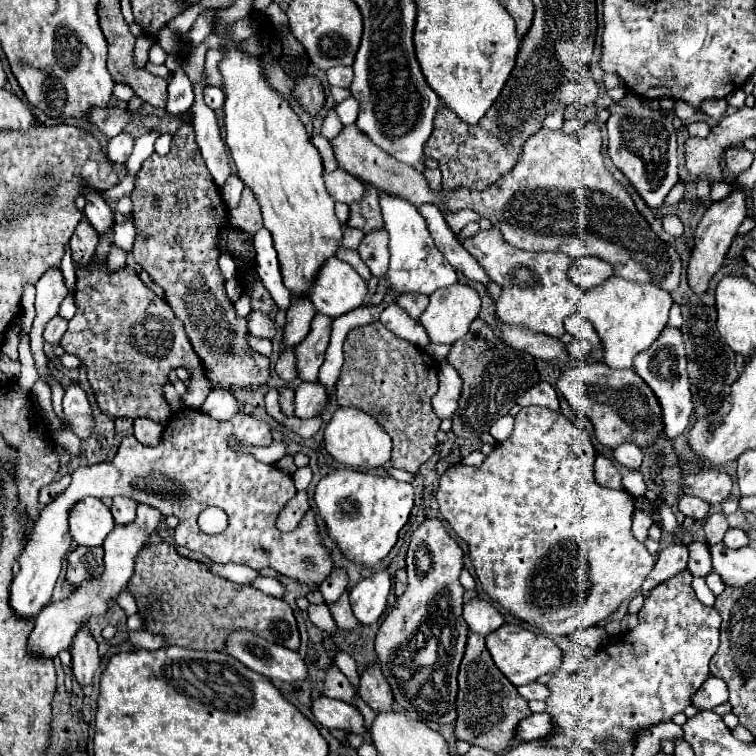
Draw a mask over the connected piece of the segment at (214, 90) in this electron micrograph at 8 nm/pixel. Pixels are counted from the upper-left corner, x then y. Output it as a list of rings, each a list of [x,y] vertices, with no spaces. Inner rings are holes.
[[[210,85],[210,87],[206,89],[206,105],[208,105],[210,109],[214,109],[214,111],[218,111],[218,109],[224,105],[224,93],[222,93],[220,87]]]

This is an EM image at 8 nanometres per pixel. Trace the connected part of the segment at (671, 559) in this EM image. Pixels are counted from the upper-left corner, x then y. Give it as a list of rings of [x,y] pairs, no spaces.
[[[668,545],[666,549],[660,551],[652,573],[644,579],[642,591],[650,593],[656,585],[682,573],[686,569],[686,565],[688,565],[688,547],[686,545]]]

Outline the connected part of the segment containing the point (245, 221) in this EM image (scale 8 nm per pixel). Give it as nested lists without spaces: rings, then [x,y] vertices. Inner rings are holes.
[[[250,189],[242,191],[242,201],[240,205],[232,211],[232,219],[230,223],[234,227],[240,227],[246,233],[256,233],[262,227],[262,215],[260,215],[260,207],[258,201],[254,199],[254,193]]]

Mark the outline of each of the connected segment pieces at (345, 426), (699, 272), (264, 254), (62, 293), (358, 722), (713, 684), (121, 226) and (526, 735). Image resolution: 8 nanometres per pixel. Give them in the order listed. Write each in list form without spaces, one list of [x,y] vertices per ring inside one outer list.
[[[338,407],[334,411],[332,421],[324,429],[324,445],[336,461],[350,467],[382,467],[392,451],[392,439],[384,427],[358,407]]]
[[[734,181],[732,183],[732,191],[722,199],[722,201],[714,201],[708,211],[704,213],[704,219],[700,221],[694,237],[696,237],[696,245],[688,263],[688,285],[696,291],[696,293],[704,293],[712,275],[720,269],[724,255],[732,243],[732,239],[738,233],[740,223],[746,219],[746,193],[740,189],[740,185]]]
[[[260,229],[254,235],[254,249],[256,249],[256,265],[258,265],[258,277],[264,283],[264,287],[270,291],[274,303],[278,309],[288,309],[292,295],[284,287],[280,265],[278,265],[278,255],[274,249],[274,241],[268,229]]]
[[[50,267],[38,281],[36,281],[36,319],[30,331],[30,347],[32,347],[32,355],[36,361],[36,371],[40,375],[40,379],[44,383],[50,383],[50,377],[54,377],[50,373],[48,367],[48,357],[44,355],[42,347],[44,347],[44,325],[58,315],[58,305],[66,299],[68,295],[68,287],[64,283],[64,275],[58,267]]]
[[[322,695],[312,703],[312,713],[328,729],[340,729],[354,735],[368,733],[364,727],[364,717],[358,711],[358,707],[346,701],[338,701],[338,699],[330,699]]]
[[[708,677],[704,681],[704,685],[694,693],[692,697],[692,705],[702,709],[712,709],[716,705],[722,705],[728,701],[728,685],[724,681],[720,681],[718,677]]]
[[[128,215],[126,221],[116,223],[114,225],[114,243],[120,245],[124,251],[132,251],[132,243],[134,243],[134,221]]]
[[[532,713],[530,717],[522,719],[518,729],[516,729],[516,739],[518,741],[534,741],[546,737],[546,733],[552,731],[552,721],[548,719],[546,713]]]

